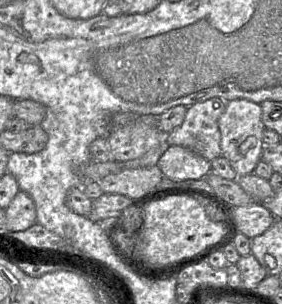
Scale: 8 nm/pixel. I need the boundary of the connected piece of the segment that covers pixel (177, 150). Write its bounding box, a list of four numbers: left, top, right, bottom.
[157,146,211,181]

